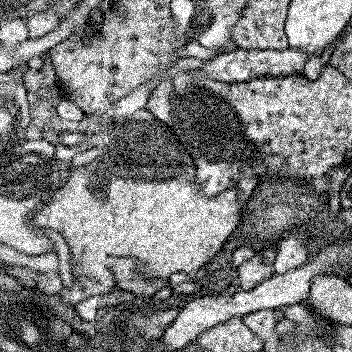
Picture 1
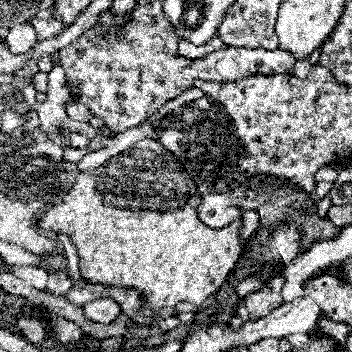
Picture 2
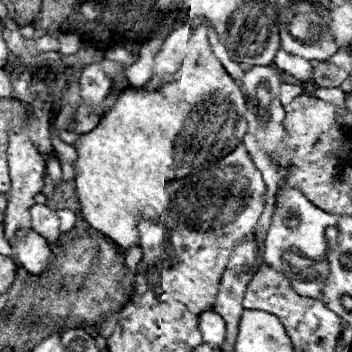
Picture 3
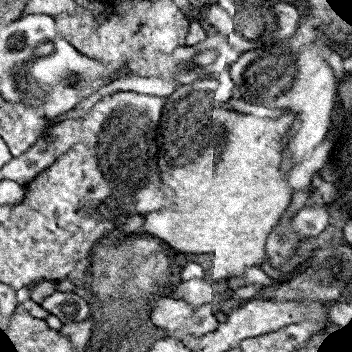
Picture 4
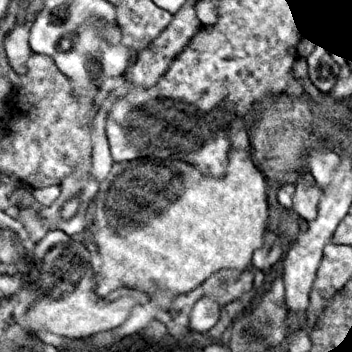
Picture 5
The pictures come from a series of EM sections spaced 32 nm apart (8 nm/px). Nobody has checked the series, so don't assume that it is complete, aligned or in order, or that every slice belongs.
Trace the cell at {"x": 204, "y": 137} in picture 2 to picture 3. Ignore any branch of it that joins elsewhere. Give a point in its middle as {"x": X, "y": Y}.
{"x": 192, "y": 226}

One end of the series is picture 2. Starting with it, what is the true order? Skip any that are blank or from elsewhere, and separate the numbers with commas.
2, 1, 5, 4, 3

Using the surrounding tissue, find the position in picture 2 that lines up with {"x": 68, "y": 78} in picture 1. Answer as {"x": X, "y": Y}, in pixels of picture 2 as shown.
{"x": 78, "y": 79}

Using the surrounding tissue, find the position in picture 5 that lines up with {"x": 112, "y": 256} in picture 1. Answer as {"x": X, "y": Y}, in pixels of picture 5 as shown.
{"x": 195, "y": 289}

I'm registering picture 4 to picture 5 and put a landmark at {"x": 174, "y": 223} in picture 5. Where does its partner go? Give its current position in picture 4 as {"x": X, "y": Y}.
{"x": 222, "y": 189}

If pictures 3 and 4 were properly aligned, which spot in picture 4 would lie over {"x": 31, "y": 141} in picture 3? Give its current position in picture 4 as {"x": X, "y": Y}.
{"x": 277, "y": 303}

